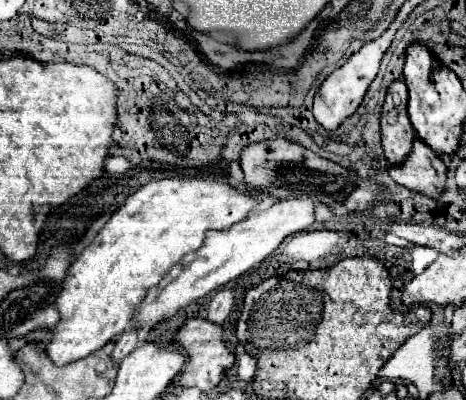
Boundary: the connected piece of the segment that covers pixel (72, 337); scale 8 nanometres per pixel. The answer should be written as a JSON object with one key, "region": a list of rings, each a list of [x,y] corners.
{"region":[[[164,178],[152,180],[146,186],[138,188],[126,202],[110,216],[104,228],[94,236],[90,246],[72,262],[68,268],[68,276],[64,278],[62,292],[56,298],[56,308],[60,312],[60,320],[52,330],[50,342],[46,344],[46,354],[56,366],[70,364],[74,360],[82,360],[92,352],[100,350],[114,336],[122,334],[130,326],[130,316],[134,312],[132,302],[138,292],[146,290],[146,282],[160,280],[180,258],[192,250],[198,250],[204,244],[204,236],[208,230],[226,230],[228,226],[244,220],[258,202],[250,194],[238,192],[226,182],[218,182],[214,178]]]}

